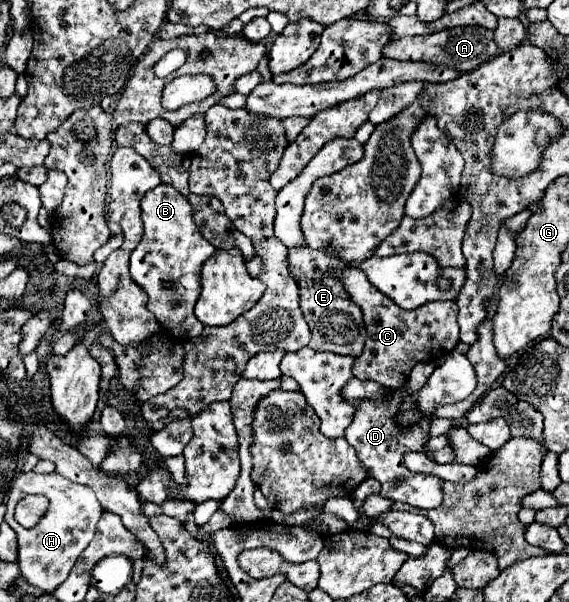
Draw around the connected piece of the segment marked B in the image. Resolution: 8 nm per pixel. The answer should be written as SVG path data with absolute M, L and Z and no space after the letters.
M159 184L149 190L141 200L141 210L145 232L131 254L131 278L147 292L147 310L157 320L165 320L167 332L175 338L199 336L203 324L195 318L193 306L201 292L201 266L217 250L199 234L191 204L173 186Z

